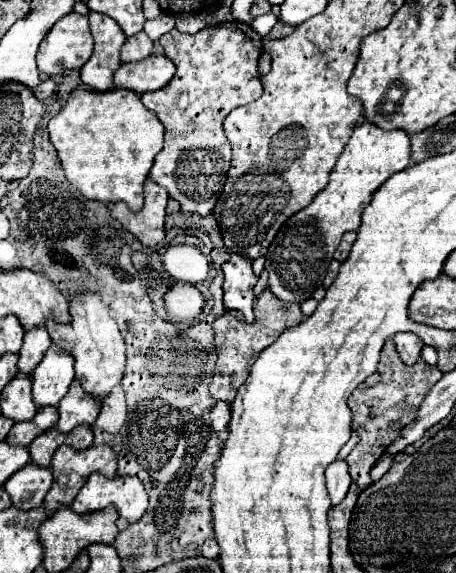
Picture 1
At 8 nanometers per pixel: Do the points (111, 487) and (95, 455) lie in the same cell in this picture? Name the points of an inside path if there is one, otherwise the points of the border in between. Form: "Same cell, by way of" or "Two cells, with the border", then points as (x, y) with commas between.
Two cells, with the border (70, 507), (82, 486), (85, 486), (90, 474), (101, 472), (108, 478), (115, 478), (117, 475)

